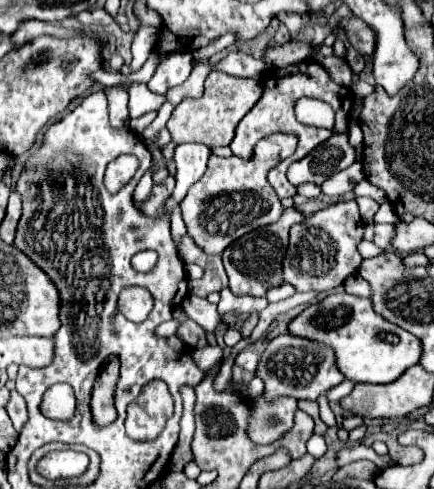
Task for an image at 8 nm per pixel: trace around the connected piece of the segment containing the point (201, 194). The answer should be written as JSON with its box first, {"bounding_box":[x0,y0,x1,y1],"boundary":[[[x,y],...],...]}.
{"bounding_box":[181,134,297,254],"boundary":[[[269,134],[269,136],[261,138],[259,144],[255,146],[253,160],[243,160],[243,158],[237,158],[237,156],[233,156],[233,158],[219,158],[219,156],[211,154],[203,178],[199,178],[199,182],[195,182],[189,188],[187,196],[181,202],[181,216],[183,216],[183,222],[187,226],[187,234],[193,238],[195,244],[199,244],[199,248],[203,252],[219,254],[233,240],[241,238],[243,234],[247,234],[247,232],[251,232],[255,228],[261,228],[265,224],[273,224],[273,222],[277,222],[281,218],[285,208],[281,206],[275,190],[267,182],[267,172],[271,170],[271,166],[275,166],[281,160],[289,158],[295,152],[295,148],[297,148],[295,134]]]}

